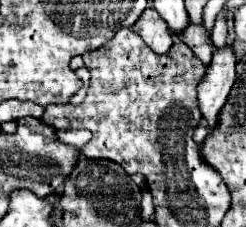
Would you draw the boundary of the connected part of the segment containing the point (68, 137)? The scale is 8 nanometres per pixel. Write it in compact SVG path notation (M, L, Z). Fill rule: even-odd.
M86 129L57 130L56 137L61 142L80 149L89 142L92 133Z

